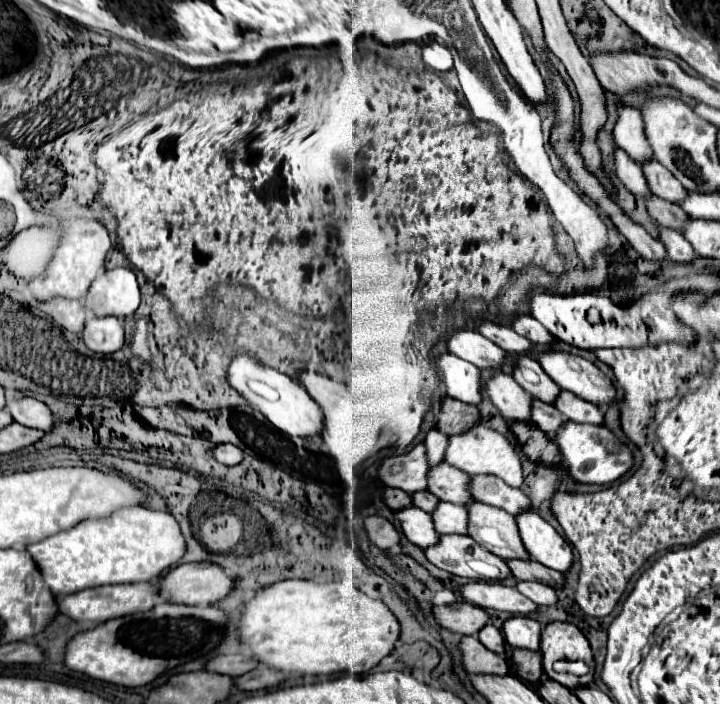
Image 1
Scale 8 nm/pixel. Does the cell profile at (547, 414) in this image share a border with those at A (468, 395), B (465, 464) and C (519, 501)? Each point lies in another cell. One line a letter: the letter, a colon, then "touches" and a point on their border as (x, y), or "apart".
A: apart
B: apart
C: apart

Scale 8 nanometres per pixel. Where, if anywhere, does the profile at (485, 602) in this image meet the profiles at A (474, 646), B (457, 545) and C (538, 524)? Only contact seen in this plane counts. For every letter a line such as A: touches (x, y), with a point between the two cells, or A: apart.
A: apart
B: touches (482, 581)
C: apart

